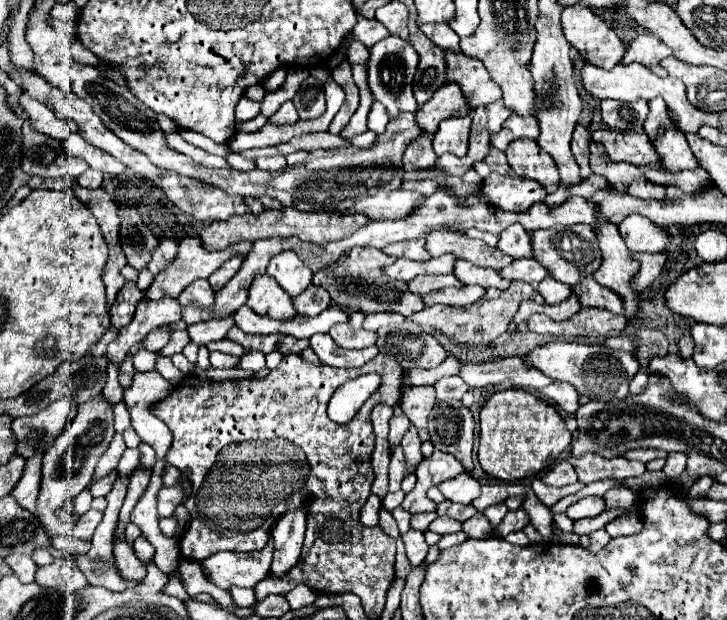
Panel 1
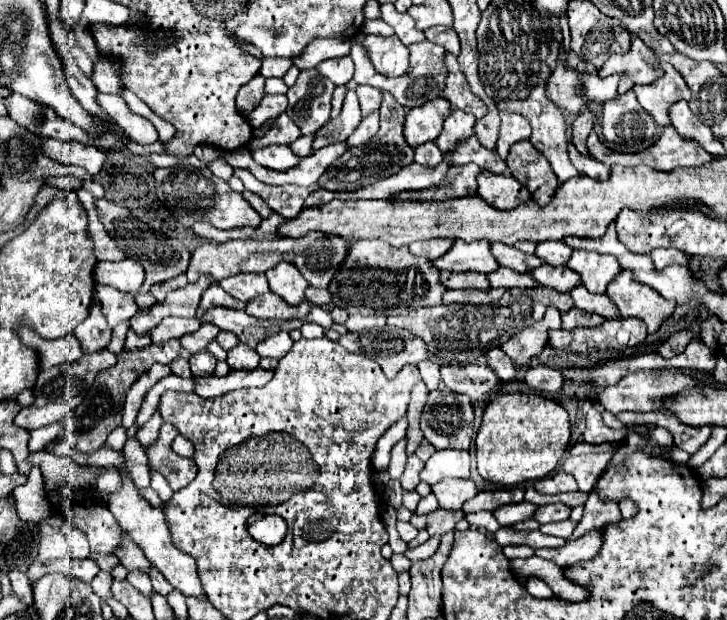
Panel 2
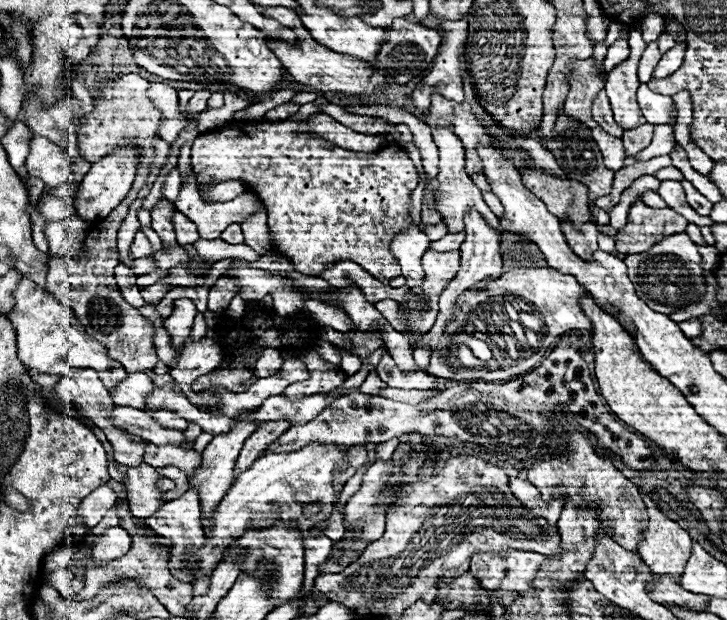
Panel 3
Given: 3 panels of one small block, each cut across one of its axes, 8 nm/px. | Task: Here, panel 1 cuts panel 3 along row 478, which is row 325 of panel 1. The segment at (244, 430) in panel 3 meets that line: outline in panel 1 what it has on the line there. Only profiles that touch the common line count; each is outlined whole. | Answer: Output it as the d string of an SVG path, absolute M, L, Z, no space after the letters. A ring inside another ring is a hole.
M232 316L228 318L220 318L220 320L206 320L206 322L198 322L188 326L188 334L190 334L190 342L202 346L214 340L222 340L226 338L226 332L234 326Z

